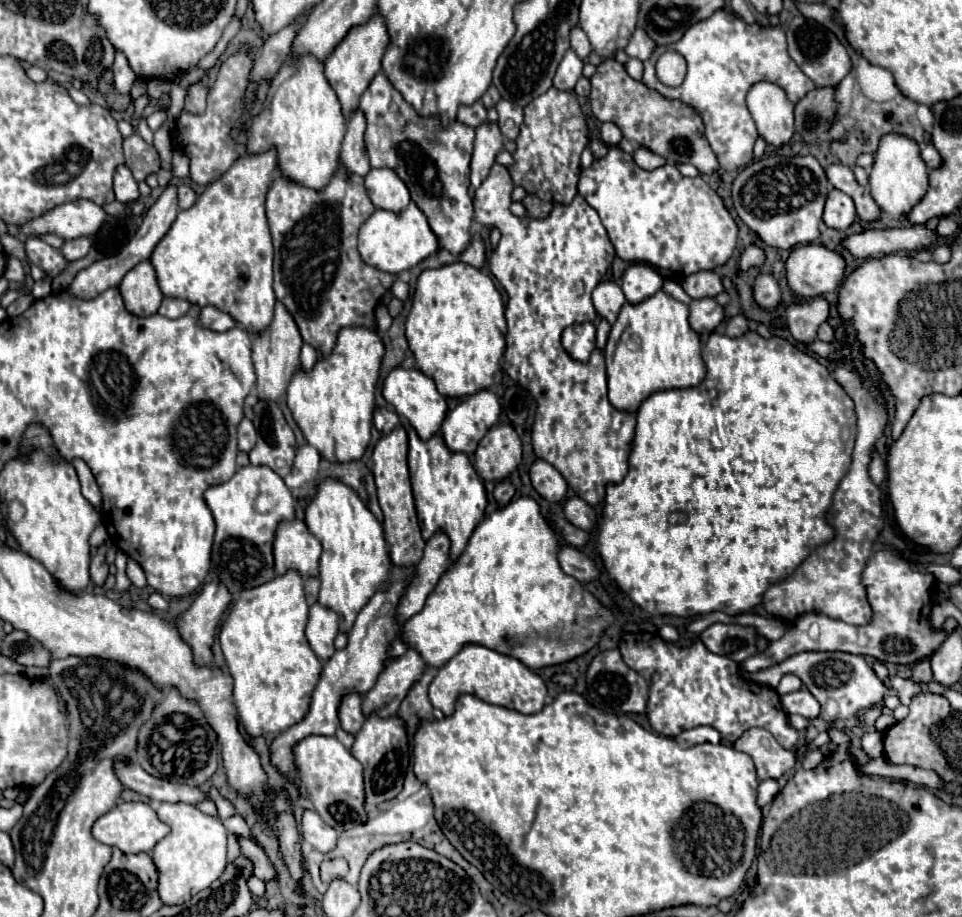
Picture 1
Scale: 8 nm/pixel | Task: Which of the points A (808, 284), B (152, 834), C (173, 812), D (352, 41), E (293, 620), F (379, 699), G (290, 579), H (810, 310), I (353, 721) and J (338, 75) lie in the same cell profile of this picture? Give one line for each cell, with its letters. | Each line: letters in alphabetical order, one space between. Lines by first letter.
A
B
C
D J
E G
F
H
I

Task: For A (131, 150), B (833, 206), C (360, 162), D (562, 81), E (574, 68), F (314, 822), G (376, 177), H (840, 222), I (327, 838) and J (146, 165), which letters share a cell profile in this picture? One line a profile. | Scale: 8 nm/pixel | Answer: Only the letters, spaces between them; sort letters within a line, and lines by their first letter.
A J
B H
C
D E
F I
G

